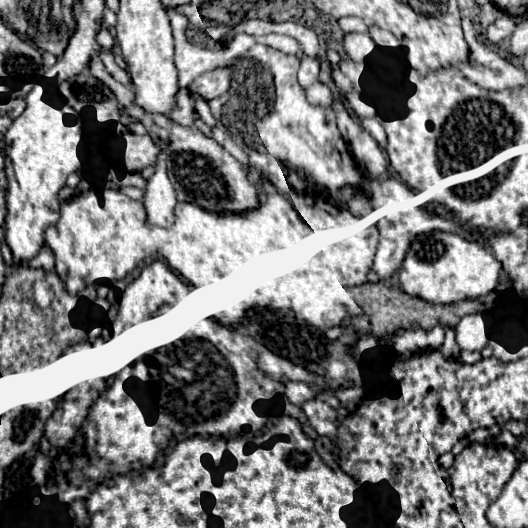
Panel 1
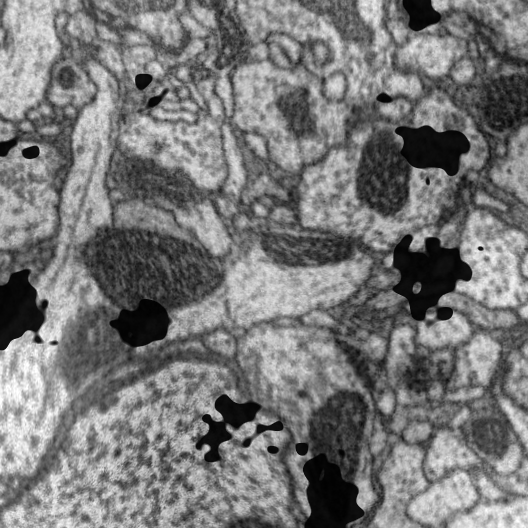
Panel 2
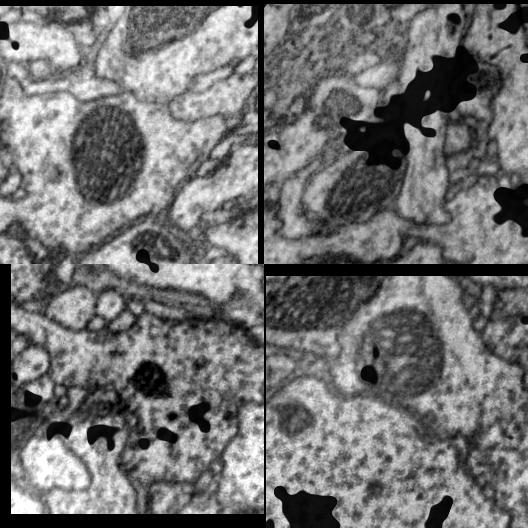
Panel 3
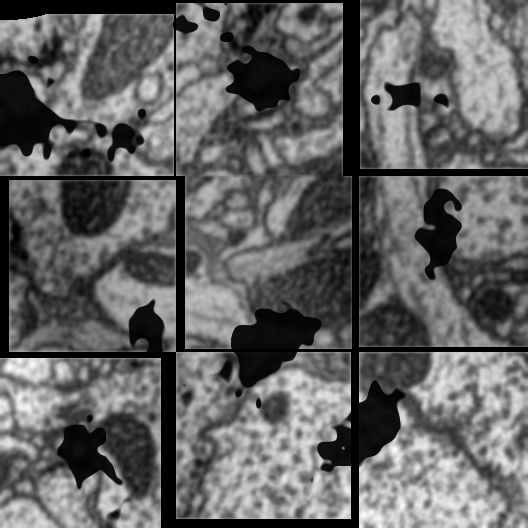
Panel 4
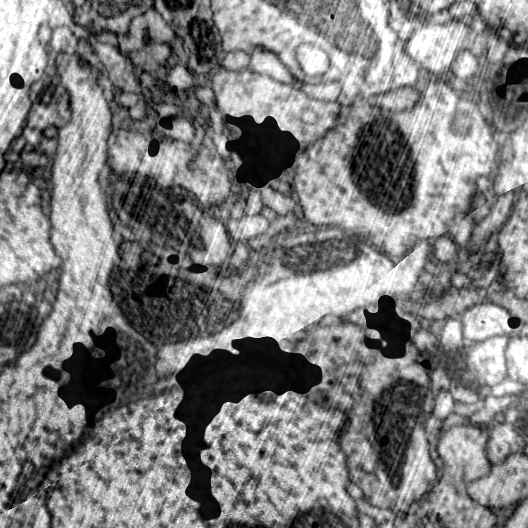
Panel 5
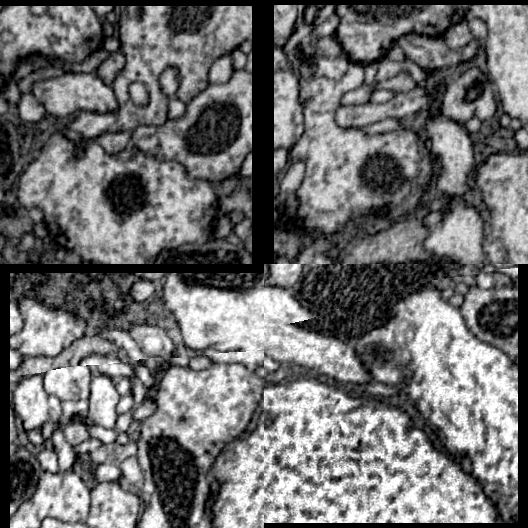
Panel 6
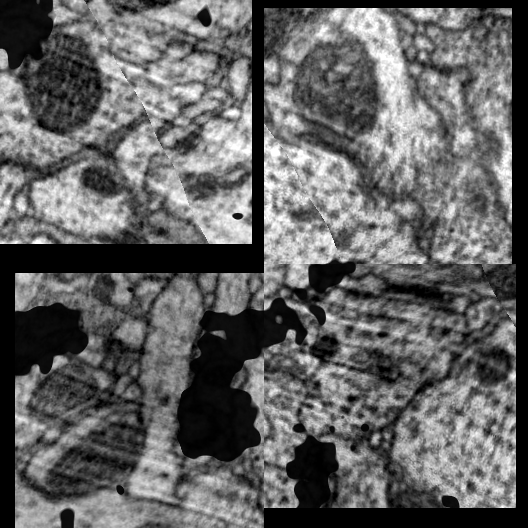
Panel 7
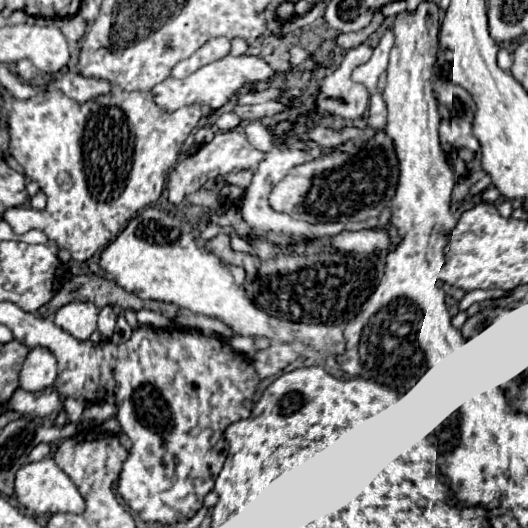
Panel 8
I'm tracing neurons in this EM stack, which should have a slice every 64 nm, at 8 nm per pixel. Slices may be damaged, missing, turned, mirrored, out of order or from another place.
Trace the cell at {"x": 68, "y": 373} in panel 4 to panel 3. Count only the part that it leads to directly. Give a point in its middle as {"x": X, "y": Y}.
{"x": 109, "y": 304}

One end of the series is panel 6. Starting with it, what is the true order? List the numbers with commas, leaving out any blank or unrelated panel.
6, 2, 5, 4, 8, 3, 7, 1

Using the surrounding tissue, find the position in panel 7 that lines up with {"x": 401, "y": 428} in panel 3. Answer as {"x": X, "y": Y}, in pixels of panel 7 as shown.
{"x": 342, "y": 180}

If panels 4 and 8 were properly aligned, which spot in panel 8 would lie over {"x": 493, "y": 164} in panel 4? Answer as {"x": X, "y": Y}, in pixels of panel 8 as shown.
{"x": 514, "y": 212}

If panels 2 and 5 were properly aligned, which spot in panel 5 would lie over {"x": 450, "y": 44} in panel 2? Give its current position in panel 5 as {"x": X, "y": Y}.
{"x": 452, "y": 36}

